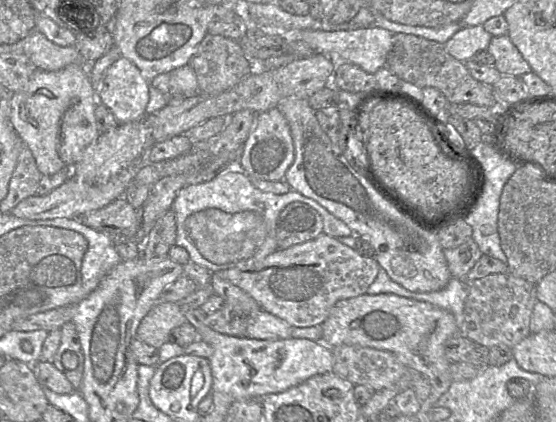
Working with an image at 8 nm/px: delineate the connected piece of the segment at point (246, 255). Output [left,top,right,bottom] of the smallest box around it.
[171,168,357,273]

